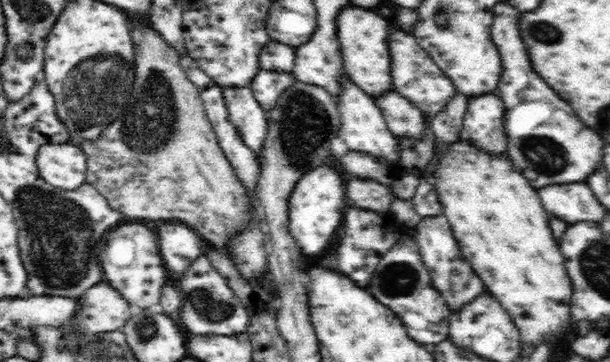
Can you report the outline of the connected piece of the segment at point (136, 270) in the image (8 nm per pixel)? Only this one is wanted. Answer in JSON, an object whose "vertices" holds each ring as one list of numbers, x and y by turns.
{"vertices":[[142,224,116,226,104,235,100,248,100,265,104,280,120,290,121,295,133,308,159,304,162,286,171,274,163,263,155,230,148,230]]}

